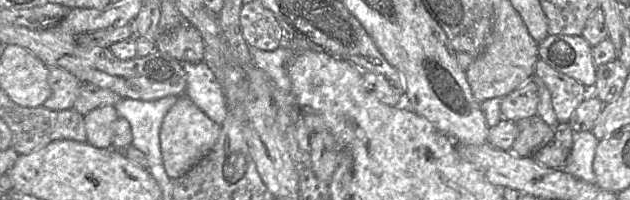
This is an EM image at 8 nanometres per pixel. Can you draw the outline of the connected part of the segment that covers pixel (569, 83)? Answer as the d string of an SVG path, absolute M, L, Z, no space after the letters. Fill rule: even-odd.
M540 58L536 62L533 76L550 91L552 107L558 123L568 122L589 93L582 83L558 72Z

